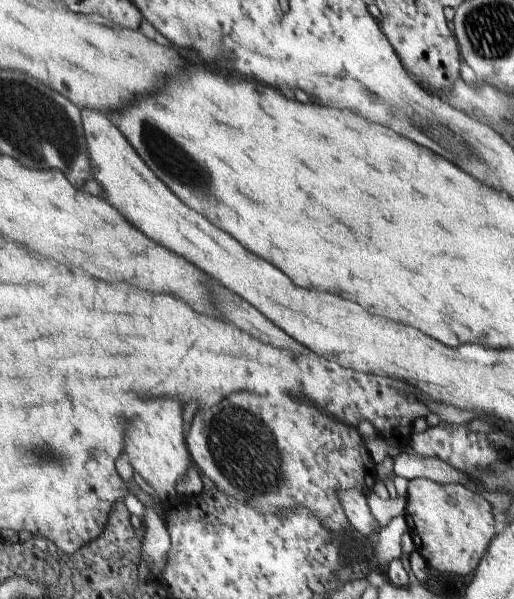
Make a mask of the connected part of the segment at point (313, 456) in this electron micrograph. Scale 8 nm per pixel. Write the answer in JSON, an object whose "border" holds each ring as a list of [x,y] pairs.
{"border":[[[237,393],[225,397],[225,401],[195,413],[189,427],[188,446],[190,456],[198,471],[205,473],[223,493],[247,502],[261,513],[276,512],[281,508],[305,506],[310,509],[330,532],[350,536],[354,533],[337,498],[339,490],[359,490],[368,495],[375,483],[375,465],[369,451],[363,445],[357,429],[343,425],[337,419],[321,413],[315,405],[285,397],[287,409],[283,409],[283,421],[273,419],[277,413],[269,397],[255,393]]]}

